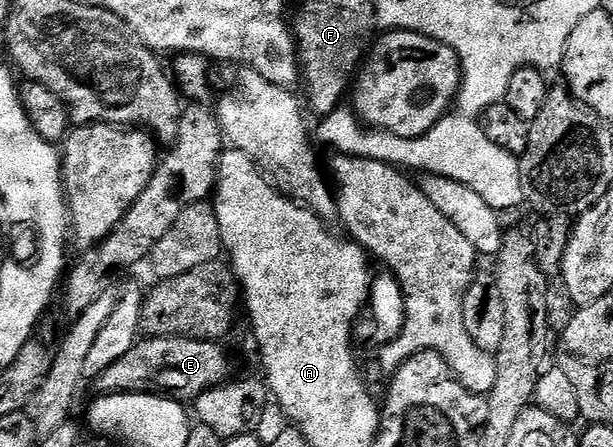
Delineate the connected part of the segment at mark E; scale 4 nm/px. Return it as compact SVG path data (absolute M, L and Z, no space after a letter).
M145 336L143 339L137 340L136 345L130 347L130 351L126 351L126 355L122 355L122 359L118 359L118 363L106 367L106 371L102 371L94 378L94 385L97 389L95 392L100 395L105 393L155 393L194 399L198 394L205 393L207 389L225 384L233 376L232 361L228 358L224 347L219 341L199 341L189 337Z

